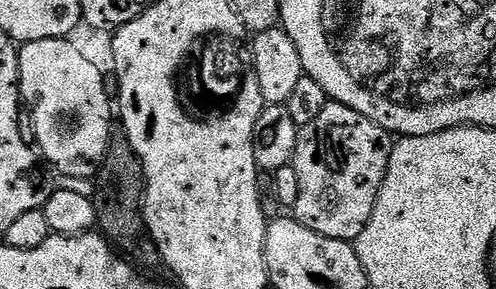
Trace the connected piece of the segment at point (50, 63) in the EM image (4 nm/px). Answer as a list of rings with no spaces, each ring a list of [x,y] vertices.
[[[47,38],[46,40],[34,40],[33,42],[27,41],[19,47],[18,53],[20,55],[20,85],[19,85],[20,96],[21,96],[23,105],[27,107],[27,109],[28,109],[28,106],[30,109],[32,109],[32,130],[34,133],[36,133],[36,142],[37,142],[37,143],[35,142],[35,145],[38,147],[38,150],[39,150],[38,145],[40,145],[41,151],[39,150],[39,153],[42,155],[42,158],[43,158],[42,153],[44,153],[45,160],[48,161],[49,164],[52,165],[54,169],[56,169],[55,173],[57,175],[64,175],[66,177],[80,177],[80,178],[95,179],[99,174],[101,167],[104,164],[105,158],[107,156],[109,139],[112,137],[112,133],[114,131],[114,125],[112,125],[112,118],[114,122],[114,106],[113,106],[113,103],[112,103],[112,106],[110,103],[108,103],[108,90],[106,87],[104,87],[104,78],[102,75],[100,75],[99,68],[96,67],[95,64],[92,63],[91,60],[88,59],[87,56],[84,55],[83,52],[80,51],[78,47],[75,46],[74,43],[72,43],[72,40],[69,40],[68,38]]]

